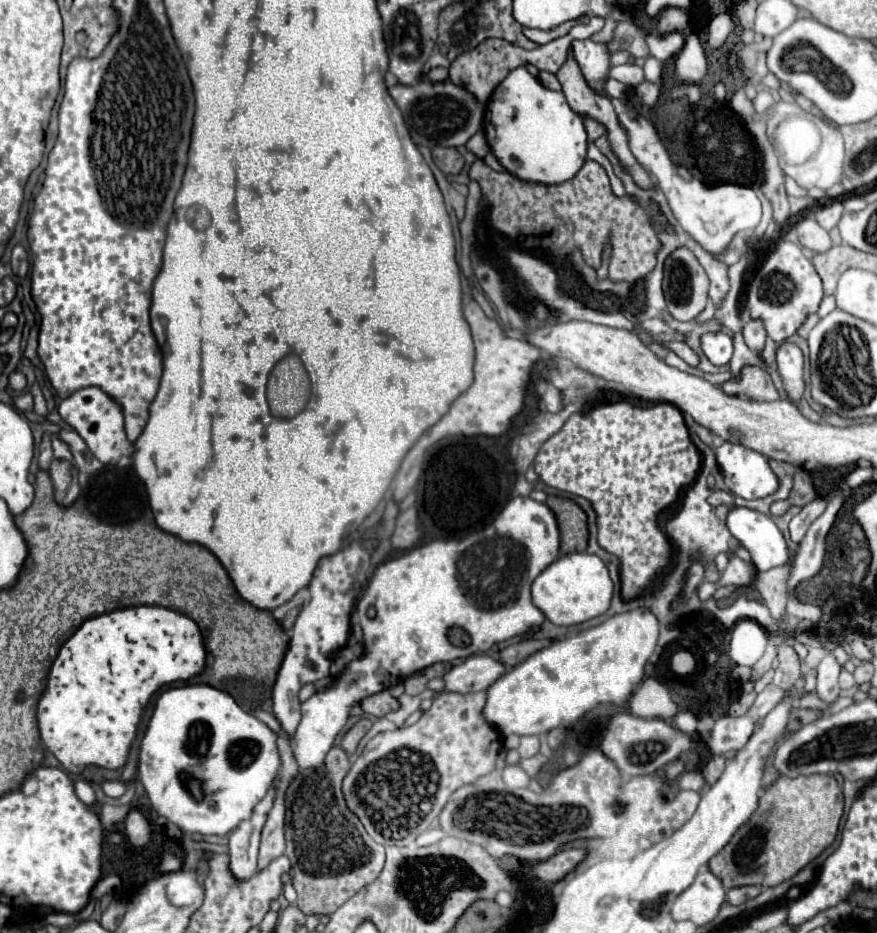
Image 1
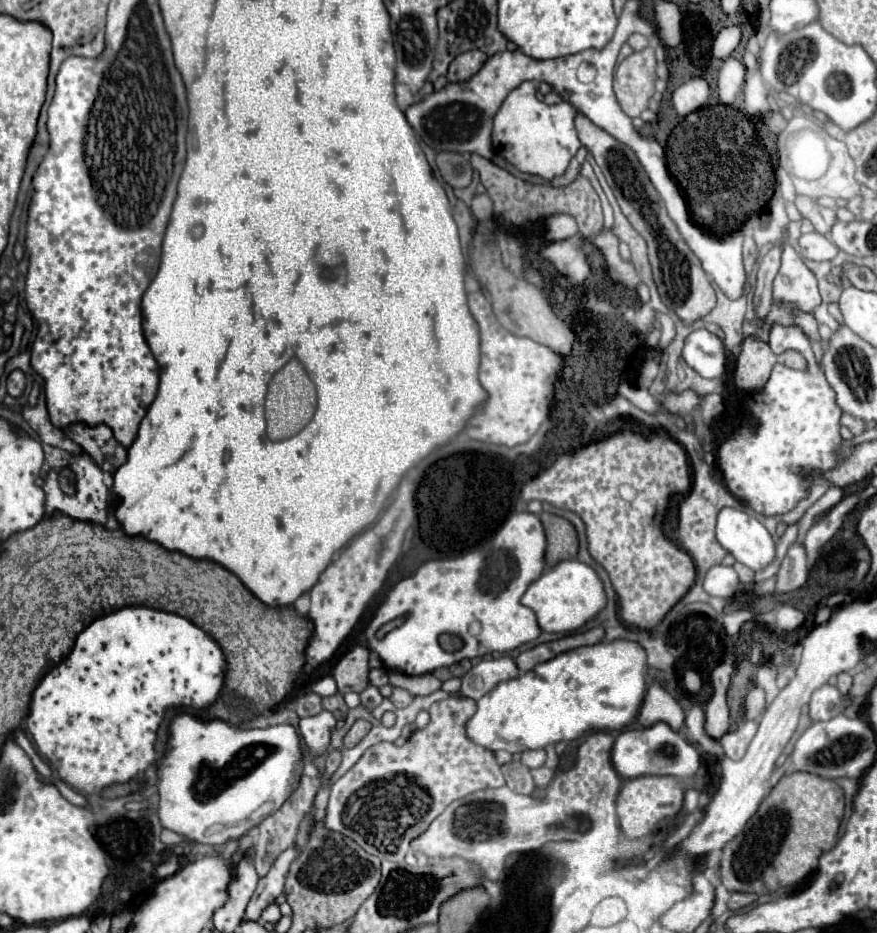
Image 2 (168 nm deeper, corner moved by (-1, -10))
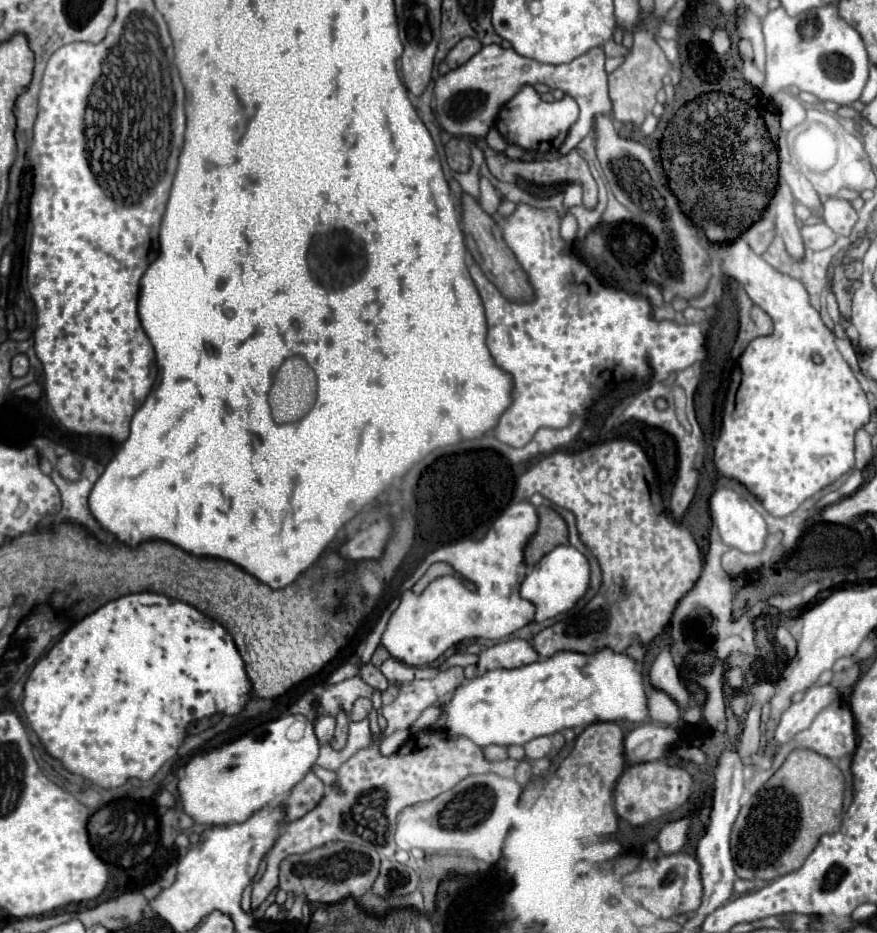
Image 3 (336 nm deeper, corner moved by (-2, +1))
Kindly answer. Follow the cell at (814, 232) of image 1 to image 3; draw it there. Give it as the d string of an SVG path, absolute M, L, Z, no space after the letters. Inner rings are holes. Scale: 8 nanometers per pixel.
M820 222L812 226L802 226L802 238L810 250L826 250L838 240L838 234L830 230L824 222Z

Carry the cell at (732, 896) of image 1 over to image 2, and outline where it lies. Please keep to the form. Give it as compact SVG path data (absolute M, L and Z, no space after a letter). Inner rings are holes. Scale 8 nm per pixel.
M731 893L731 899L729 899L727 905L729 905L731 911L739 911L743 907L749 907L755 901L757 901L755 893Z

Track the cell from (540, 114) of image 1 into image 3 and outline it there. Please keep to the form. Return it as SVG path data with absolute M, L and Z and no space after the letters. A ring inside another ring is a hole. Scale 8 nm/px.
M524 86L498 114L496 128L508 140L522 148L538 148L540 152L558 146L554 140L564 140L570 126L578 120L578 102L572 96L564 96L556 102L544 102L532 86Z

